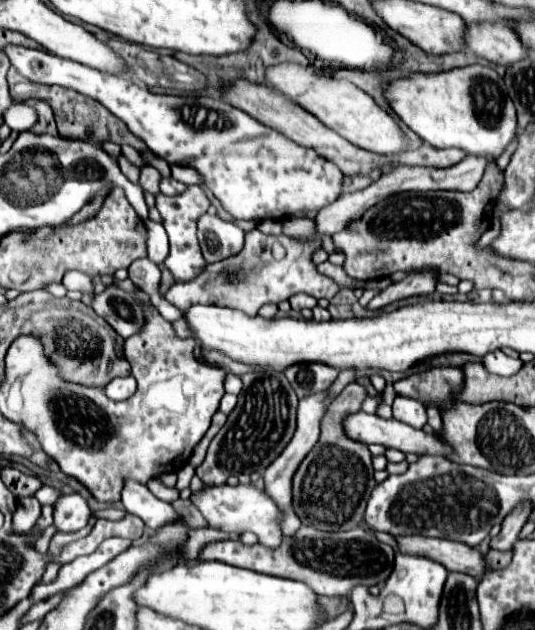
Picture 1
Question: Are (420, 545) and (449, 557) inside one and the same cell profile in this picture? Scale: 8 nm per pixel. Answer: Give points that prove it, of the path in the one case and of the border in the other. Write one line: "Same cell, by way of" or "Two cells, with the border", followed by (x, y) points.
Same cell, by way of (435, 554)

